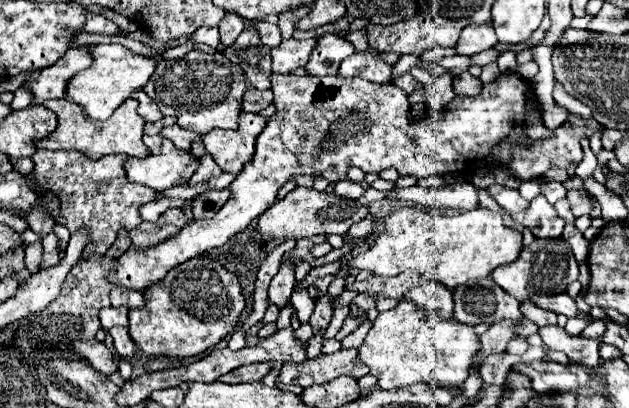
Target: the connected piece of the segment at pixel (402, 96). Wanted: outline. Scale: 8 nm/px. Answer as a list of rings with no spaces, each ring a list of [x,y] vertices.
[[[287,74],[287,76],[271,76],[271,92],[273,92],[275,114],[269,118],[265,130],[257,138],[257,150],[255,150],[253,160],[247,162],[245,168],[237,174],[237,178],[229,184],[231,196],[225,202],[225,206],[209,220],[189,222],[171,240],[165,240],[153,248],[145,248],[145,250],[129,248],[127,252],[123,252],[119,260],[115,260],[109,274],[105,276],[111,284],[143,292],[151,284],[159,282],[177,264],[223,246],[231,236],[245,230],[255,218],[259,218],[267,208],[271,208],[275,204],[277,190],[291,176],[297,176],[297,174],[323,176],[329,182],[339,182],[345,178],[345,172],[349,166],[357,166],[363,172],[381,172],[393,166],[397,168],[401,176],[425,178],[431,174],[443,176],[449,172],[467,174],[485,164],[501,164],[509,168],[517,178],[531,180],[535,176],[543,176],[553,166],[567,168],[571,162],[579,164],[583,158],[583,150],[579,144],[581,136],[603,130],[603,126],[597,124],[595,120],[581,122],[577,116],[569,114],[569,122],[555,130],[555,138],[545,140],[545,142],[531,142],[531,146],[523,146],[521,142],[529,140],[525,136],[525,118],[533,104],[529,100],[527,82],[517,74],[501,74],[495,82],[485,84],[479,96],[471,96],[471,98],[457,96],[453,102],[447,104],[447,108],[441,114],[433,114],[423,120],[409,118],[411,104],[407,100],[407,94],[389,82],[375,84],[363,78],[341,78],[341,76],[319,78],[319,76]]]

